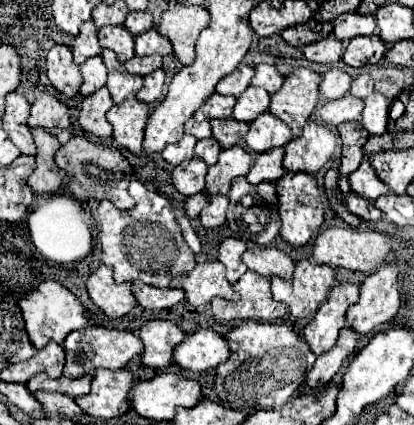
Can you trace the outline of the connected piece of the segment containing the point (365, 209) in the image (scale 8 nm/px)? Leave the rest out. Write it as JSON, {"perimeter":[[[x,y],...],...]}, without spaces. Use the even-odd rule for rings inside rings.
{"perimeter":[[[342,176],[342,178],[338,180],[338,186],[340,186],[340,190],[342,190],[344,198],[346,198],[348,210],[350,210],[352,214],[356,214],[356,216],[360,216],[360,218],[364,218],[364,220],[380,220],[382,214],[380,214],[380,210],[376,210],[374,202],[368,202],[366,198],[360,198],[360,196],[352,194],[352,188],[348,186],[348,178],[346,178],[346,176]]]}

